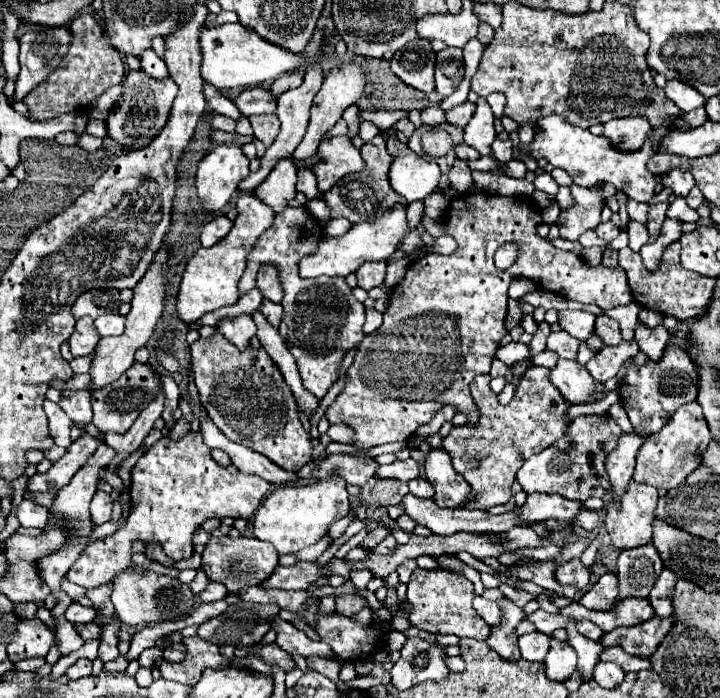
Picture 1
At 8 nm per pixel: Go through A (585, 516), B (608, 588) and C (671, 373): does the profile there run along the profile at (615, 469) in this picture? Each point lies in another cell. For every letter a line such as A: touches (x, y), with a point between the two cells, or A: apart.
A: apart
B: apart
C: touches (641, 432)

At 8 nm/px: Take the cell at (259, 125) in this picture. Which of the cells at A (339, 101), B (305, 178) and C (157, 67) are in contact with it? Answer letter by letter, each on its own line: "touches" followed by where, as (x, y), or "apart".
A: apart
B: apart
C: apart

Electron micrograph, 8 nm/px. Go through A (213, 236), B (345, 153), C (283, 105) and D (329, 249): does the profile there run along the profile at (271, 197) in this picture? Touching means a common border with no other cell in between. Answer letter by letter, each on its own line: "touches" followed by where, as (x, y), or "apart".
A: apart
B: apart
C: touches (271, 170)
D: apart

